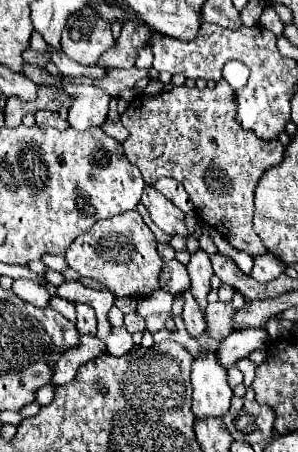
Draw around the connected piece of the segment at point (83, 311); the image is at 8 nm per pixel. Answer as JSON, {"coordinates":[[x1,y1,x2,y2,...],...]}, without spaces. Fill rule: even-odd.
{"coordinates":[[79,303,77,305,77,331,79,335,95,336,97,332,97,325,94,324,94,309,89,305]]}

